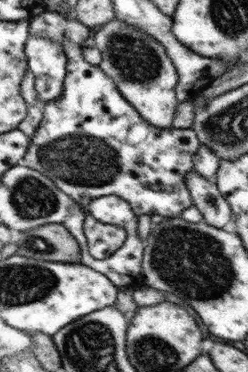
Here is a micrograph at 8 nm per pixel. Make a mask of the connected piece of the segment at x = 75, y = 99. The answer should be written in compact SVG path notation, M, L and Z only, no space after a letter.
M64 41L67 56L63 91L57 99L42 104L43 119L30 137L27 153L21 164L52 178L63 193L70 194L84 208L98 197L115 194L130 203L135 215L157 214L179 218L192 205L186 184L187 172L194 169L193 157L201 143L193 128L161 129L147 123L139 112L119 93L113 79L101 66L89 64L81 54L82 45Z

